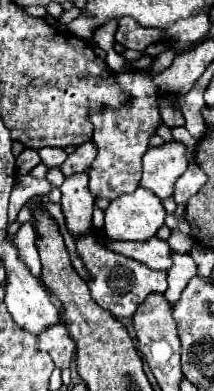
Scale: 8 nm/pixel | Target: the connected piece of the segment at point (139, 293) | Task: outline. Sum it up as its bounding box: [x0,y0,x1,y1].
[77,232,167,320]

